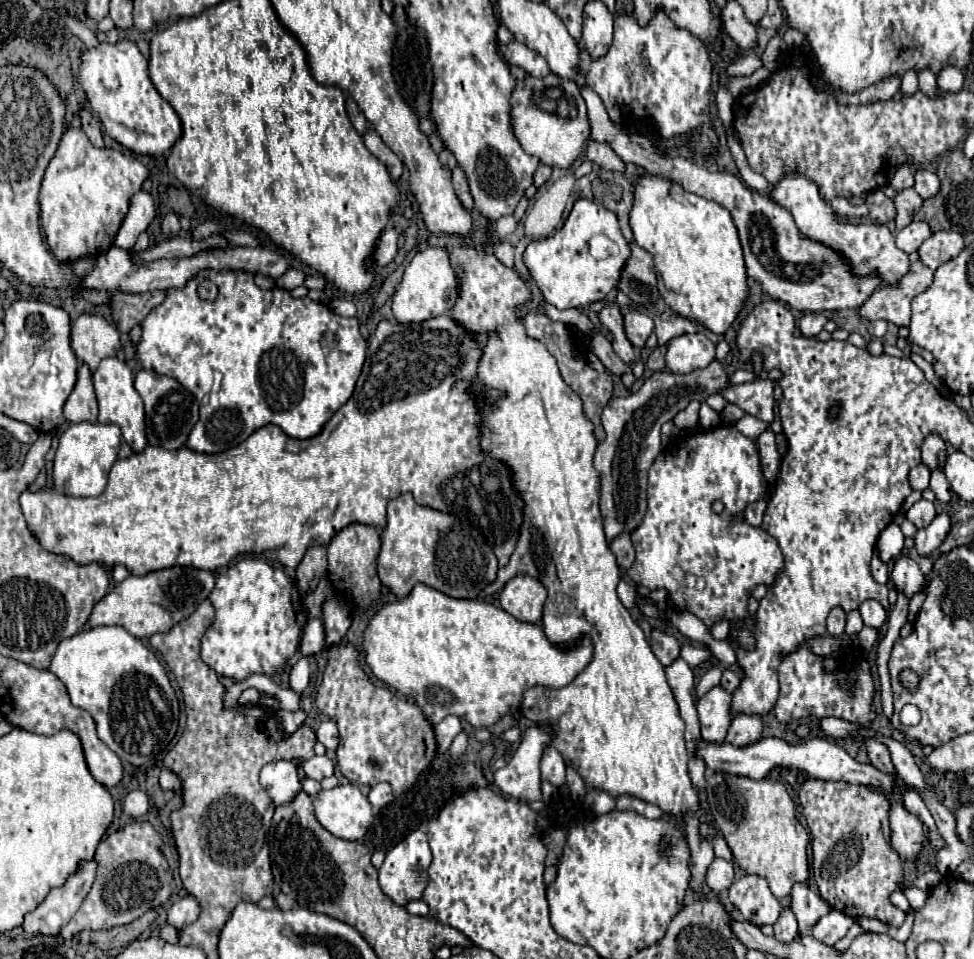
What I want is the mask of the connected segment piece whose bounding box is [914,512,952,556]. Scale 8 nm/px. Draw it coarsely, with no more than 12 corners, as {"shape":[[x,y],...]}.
{"shape":[[948,512],[936,514],[930,526],[918,530],[918,556],[928,556],[952,528]]}

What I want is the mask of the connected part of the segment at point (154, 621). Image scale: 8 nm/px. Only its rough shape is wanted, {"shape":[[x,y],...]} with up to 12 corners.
{"shape":[[166,568],[128,576],[88,626],[136,638],[168,632],[214,588],[214,574]]}

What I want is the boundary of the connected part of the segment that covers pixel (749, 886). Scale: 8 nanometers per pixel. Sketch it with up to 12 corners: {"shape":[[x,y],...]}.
{"shape":[[738,876],[728,900],[756,926],[774,924],[782,906],[768,882]]}

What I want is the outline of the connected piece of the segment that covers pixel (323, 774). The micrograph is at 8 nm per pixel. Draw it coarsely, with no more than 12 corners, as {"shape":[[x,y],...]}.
{"shape":[[312,756],[302,770],[312,780],[324,780],[334,774],[334,762]]}

